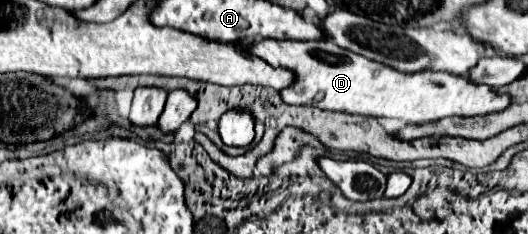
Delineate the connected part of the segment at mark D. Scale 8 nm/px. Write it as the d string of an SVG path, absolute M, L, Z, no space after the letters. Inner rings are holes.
M260 40L246 48L248 54L262 58L270 66L282 66L294 72L294 82L280 90L286 104L316 106L322 110L338 110L360 116L398 118L406 124L436 122L446 116L480 116L504 110L512 98L496 94L490 86L476 86L464 76L442 72L402 74L382 66L380 62L362 58L360 54L342 50L322 40Z

